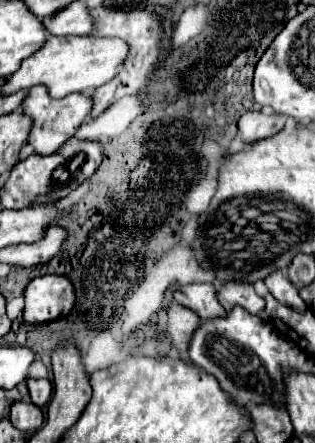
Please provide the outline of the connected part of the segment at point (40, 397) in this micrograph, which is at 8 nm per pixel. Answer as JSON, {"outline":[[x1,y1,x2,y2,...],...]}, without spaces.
{"outline":[[29,378,27,380,27,386,29,386,29,398,35,406,43,408,49,398,51,398,51,392,53,392,53,386,47,378]]}

